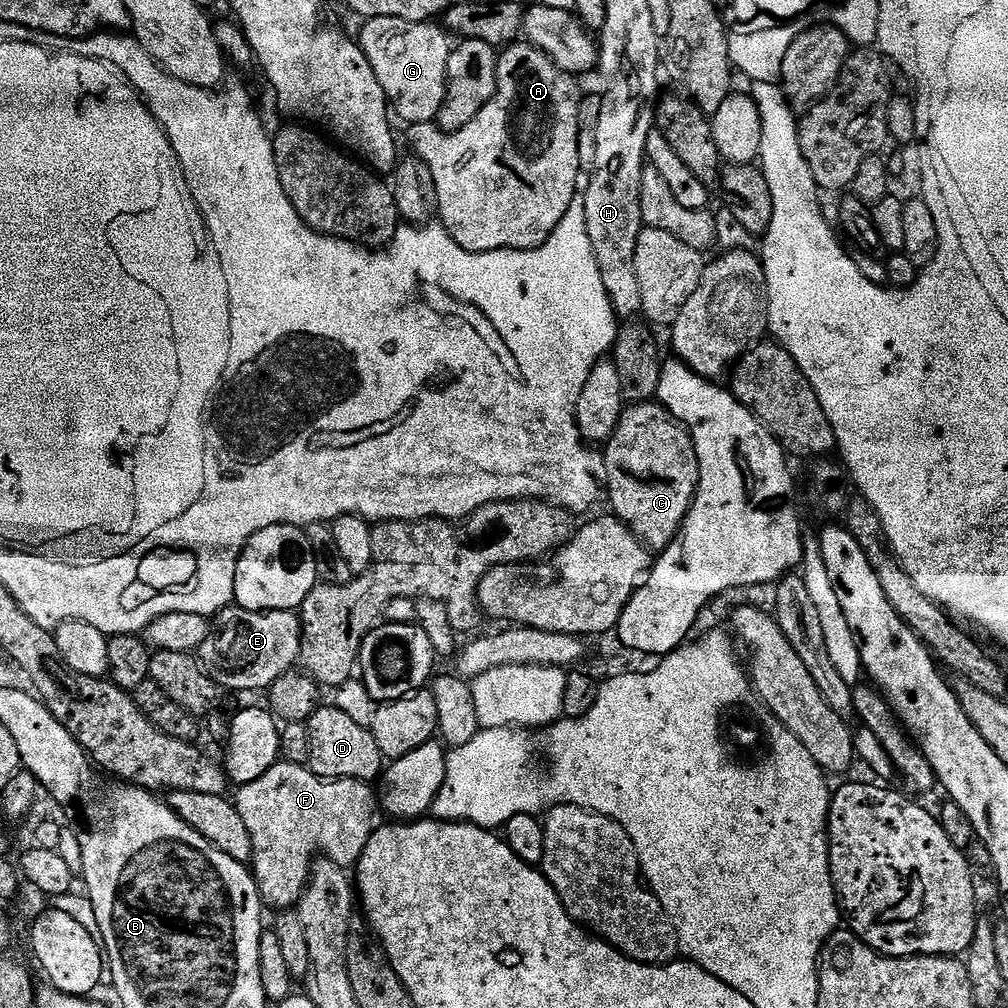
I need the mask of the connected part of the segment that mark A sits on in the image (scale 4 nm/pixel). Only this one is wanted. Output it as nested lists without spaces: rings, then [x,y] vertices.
[[[513,42],[499,53],[496,62],[496,93],[494,98],[466,126],[462,126],[453,132],[445,132],[439,123],[414,124],[407,129],[408,140],[412,143],[411,151],[417,160],[426,162],[430,166],[430,174],[434,174],[434,190],[438,190],[438,213],[439,223],[443,224],[444,229],[462,246],[467,252],[493,252],[509,248],[510,250],[530,250],[542,246],[550,238],[550,234],[562,222],[570,202],[578,195],[576,183],[582,180],[580,170],[580,159],[578,158],[578,138],[580,137],[580,88],[577,77],[570,75],[569,72],[562,71],[551,58],[542,50],[538,50],[534,45],[527,42]]]

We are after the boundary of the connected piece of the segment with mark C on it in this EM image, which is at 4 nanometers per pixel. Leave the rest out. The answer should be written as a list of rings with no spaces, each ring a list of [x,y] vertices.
[[[659,402],[645,403],[629,403],[623,413],[618,418],[618,424],[614,430],[612,437],[603,445],[602,455],[604,458],[604,474],[603,479],[606,481],[606,500],[612,503],[611,511],[616,517],[624,523],[635,536],[644,543],[649,553],[659,554],[666,550],[666,546],[670,546],[670,542],[674,542],[674,538],[680,533],[680,528],[684,524],[686,514],[692,505],[692,499],[696,496],[696,487],[700,481],[700,467],[698,466],[698,454],[694,450],[694,442],[692,435],[684,428],[684,426],[675,420],[673,416],[659,404]]]

